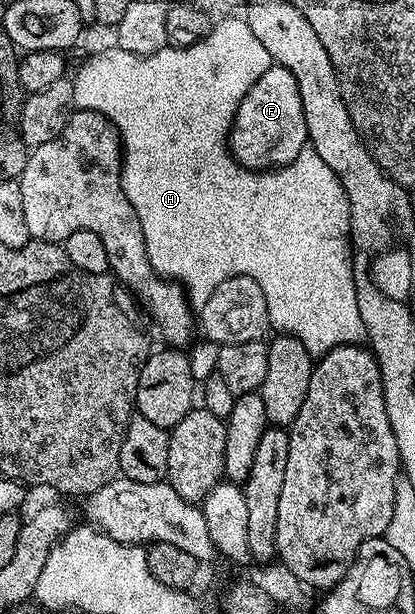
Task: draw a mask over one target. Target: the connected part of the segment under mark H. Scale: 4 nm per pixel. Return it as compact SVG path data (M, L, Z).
M227 16L216 21L210 32L192 46L167 45L164 50L142 58L132 58L130 54L110 53L102 58L97 58L88 65L79 77L75 90L75 99L80 106L91 106L93 112L104 114L115 125L119 132L119 140L123 147L123 191L133 208L137 212L137 220L141 224L141 232L145 236L147 258L155 273L167 280L177 280L179 285L187 291L187 298L192 307L198 308L213 296L217 284L229 280L233 276L249 276L261 284L261 292L265 292L267 305L267 321L272 331L279 334L291 334L312 356L322 356L338 346L353 346L366 339L365 324L361 324L361 312L357 312L357 292L355 291L355 267L353 265L353 251L351 248L351 213L349 200L345 196L345 188L341 180L317 156L317 152L305 148L287 166L281 166L270 172L252 172L235 161L229 149L229 135L231 125L235 119L241 100L265 76L265 72L272 65L269 52L265 52L265 44L253 36L253 28L249 28L246 20L239 16Z

